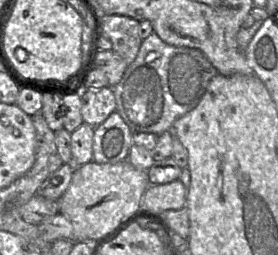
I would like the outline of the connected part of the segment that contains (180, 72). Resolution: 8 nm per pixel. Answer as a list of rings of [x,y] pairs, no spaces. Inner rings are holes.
[[[153,31],[142,40],[136,58],[127,66],[121,80],[113,87],[116,111],[133,132],[161,134],[171,131],[177,119],[198,105],[210,80],[217,74],[218,71],[201,51],[169,45]]]

